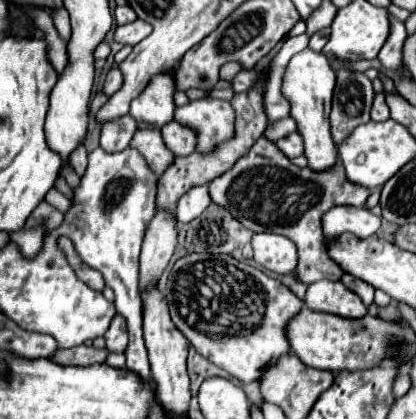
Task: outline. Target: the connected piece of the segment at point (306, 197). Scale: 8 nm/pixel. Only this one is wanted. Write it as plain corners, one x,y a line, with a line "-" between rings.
261,137
249,149
249,153
241,157
233,169
229,169
229,173
223,173
209,183
209,195
213,203
233,213
233,217
237,217
237,221
241,221
247,229
255,233
269,231
289,237
299,249
295,279
303,285
311,285
319,279
339,281
343,275
325,253
321,217
335,205
365,205
369,191
345,181
345,173
341,173
341,161
337,161
337,169
329,169
329,173
313,173
307,167
299,169
277,149
275,143

